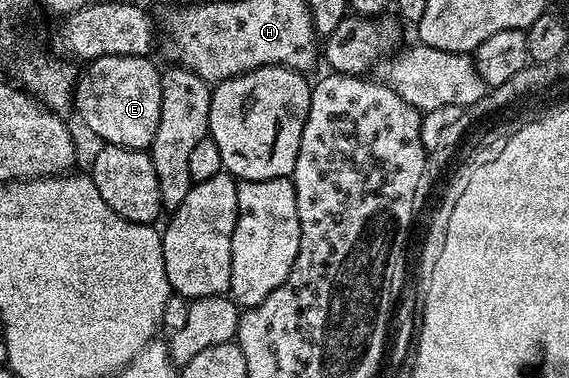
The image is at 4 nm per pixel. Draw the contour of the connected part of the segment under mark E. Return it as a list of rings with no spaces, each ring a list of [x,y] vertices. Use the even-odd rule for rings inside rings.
[[[104,56],[98,60],[90,60],[84,65],[83,71],[78,75],[75,91],[73,93],[72,107],[77,108],[77,116],[94,132],[95,135],[101,139],[105,144],[118,144],[124,148],[140,148],[142,150],[148,149],[155,138],[155,130],[159,130],[159,110],[161,109],[161,73],[160,67],[156,68],[152,64],[152,59],[149,56]]]

